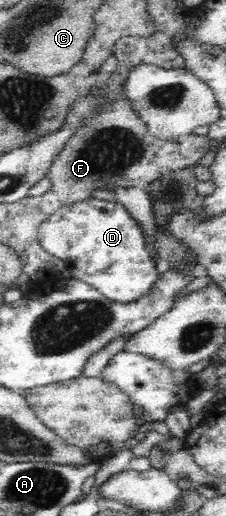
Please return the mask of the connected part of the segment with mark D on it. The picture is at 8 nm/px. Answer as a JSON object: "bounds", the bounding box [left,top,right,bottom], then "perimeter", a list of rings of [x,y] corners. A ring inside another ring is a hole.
{"bounds":[36,195,158,302],"perimeter":[[[91,195],[81,201],[64,205],[41,222],[36,236],[39,247],[55,256],[58,261],[65,262],[66,269],[71,274],[70,280],[83,281],[109,299],[119,302],[137,301],[137,298],[143,297],[158,281],[158,256],[153,256],[153,252],[147,248],[147,236],[139,220],[133,218],[133,214],[129,214],[129,210],[119,200],[103,201]]]}

